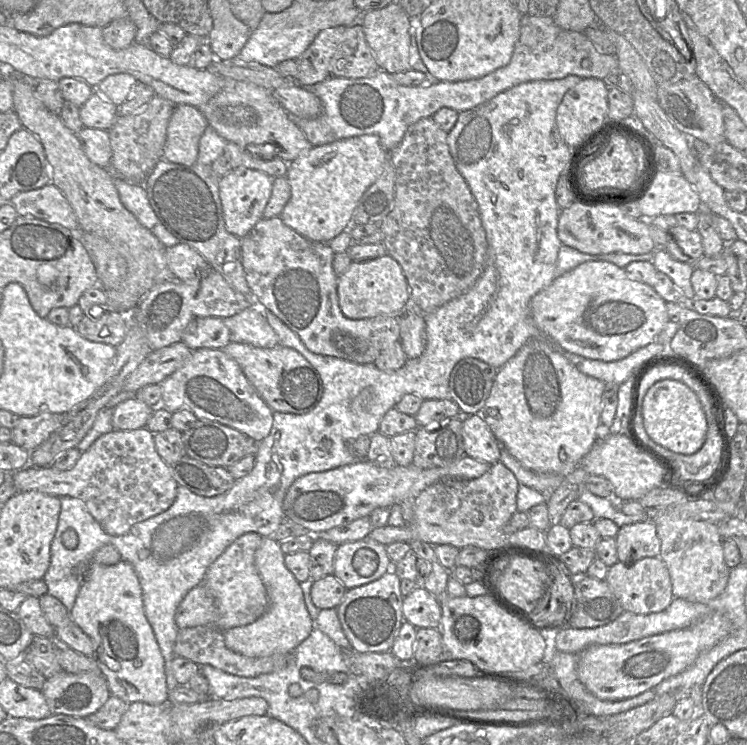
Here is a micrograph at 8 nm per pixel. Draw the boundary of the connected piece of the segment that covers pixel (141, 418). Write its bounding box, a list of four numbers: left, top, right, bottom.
[113,398,153,430]

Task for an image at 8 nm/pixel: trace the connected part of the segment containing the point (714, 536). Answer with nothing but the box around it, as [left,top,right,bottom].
[646,509,730,603]

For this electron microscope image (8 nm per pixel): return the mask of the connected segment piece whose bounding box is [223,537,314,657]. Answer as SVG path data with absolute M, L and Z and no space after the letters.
M263 537L254 558L259 575L267 590L269 606L254 622L223 632L228 649L247 657L265 657L295 650L312 632L314 622L305 605L300 583L288 570L280 543L273 537Z

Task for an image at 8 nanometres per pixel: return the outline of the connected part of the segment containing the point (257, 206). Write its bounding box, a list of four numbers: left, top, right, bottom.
[219,167,273,239]

